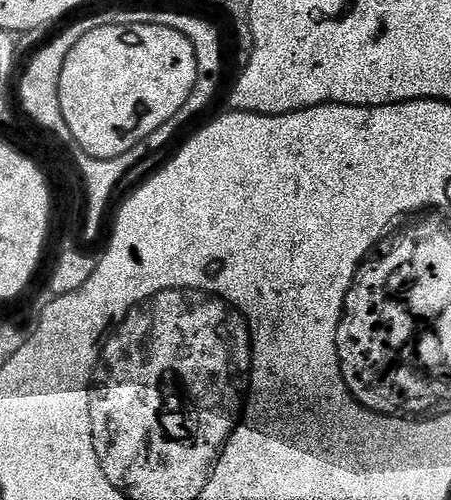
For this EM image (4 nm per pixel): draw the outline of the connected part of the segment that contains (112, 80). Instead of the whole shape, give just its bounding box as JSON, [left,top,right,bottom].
[59,25,196,160]

